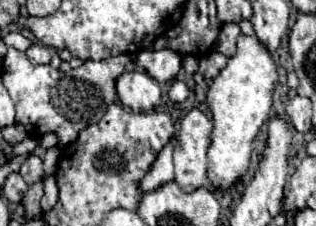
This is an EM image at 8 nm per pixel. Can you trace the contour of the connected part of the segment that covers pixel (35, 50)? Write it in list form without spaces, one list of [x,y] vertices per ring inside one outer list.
[[[32,45],[28,51],[26,51],[28,59],[34,63],[34,65],[40,65],[40,63],[50,63],[50,51],[44,47],[44,45]]]

